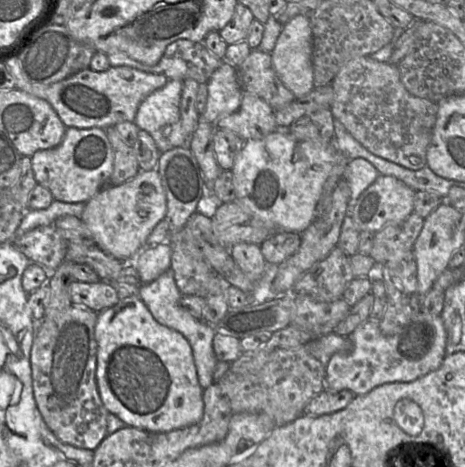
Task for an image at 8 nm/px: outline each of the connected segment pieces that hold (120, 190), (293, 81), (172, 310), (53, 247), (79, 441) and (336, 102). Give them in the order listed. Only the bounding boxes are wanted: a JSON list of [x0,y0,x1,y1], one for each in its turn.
[[79,169,167,261],[270,15,315,99],[138,270,219,389],[10,225,67,272],[30,305,108,451],[329,56,438,170]]

